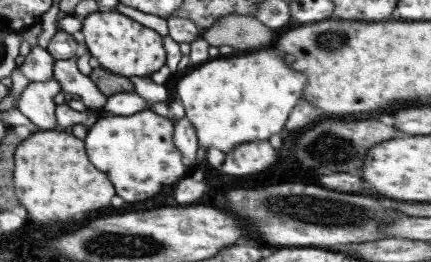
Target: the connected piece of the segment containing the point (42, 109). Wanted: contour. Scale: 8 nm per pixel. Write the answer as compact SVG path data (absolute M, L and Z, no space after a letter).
M53 77L45 82L30 83L23 90L17 102L17 109L40 130L61 129L56 121L56 104L54 102L54 97L59 93L61 93L61 86Z

